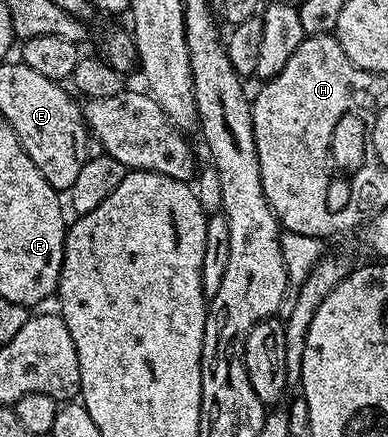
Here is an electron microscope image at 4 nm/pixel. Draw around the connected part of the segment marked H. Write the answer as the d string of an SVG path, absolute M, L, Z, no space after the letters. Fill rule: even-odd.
M336 34L306 35L305 40L295 49L295 53L291 53L291 58L287 60L287 65L283 65L281 72L264 80L260 84L261 92L252 96L253 132L259 157L259 177L263 193L271 209L277 214L278 224L285 231L303 233L316 239L338 234L337 223L333 223L333 219L325 215L325 144L339 118L350 111L351 97L361 85L367 85L365 70L355 66L347 57L347 53L343 53L343 45L339 45Z

